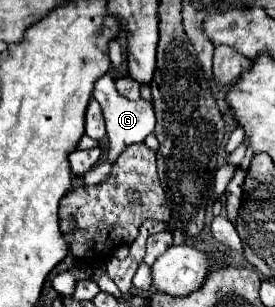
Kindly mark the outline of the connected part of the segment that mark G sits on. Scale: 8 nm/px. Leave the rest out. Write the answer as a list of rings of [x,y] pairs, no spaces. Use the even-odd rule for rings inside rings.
[[[105,74],[101,76],[97,82],[95,82],[95,90],[93,90],[93,98],[101,104],[101,110],[103,110],[103,116],[105,116],[105,122],[107,122],[107,138],[109,138],[109,151],[107,161],[114,163],[117,156],[131,144],[137,144],[137,142],[143,142],[147,134],[153,132],[155,128],[155,114],[153,114],[153,106],[139,98],[139,100],[127,100],[125,96],[121,96],[117,90],[115,90],[115,80]]]

